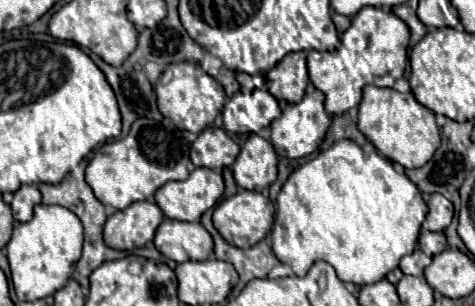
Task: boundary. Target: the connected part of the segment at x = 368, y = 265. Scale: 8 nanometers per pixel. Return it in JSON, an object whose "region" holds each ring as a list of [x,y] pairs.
{"region":[[[338,141],[292,171],[282,185],[278,195],[278,213],[270,233],[272,253],[298,277],[304,277],[314,261],[326,261],[336,269],[342,281],[352,281],[356,285],[378,283],[388,271],[398,267],[398,261],[404,255],[414,251],[426,211],[428,205],[424,203],[418,187],[406,177],[402,166],[380,155],[376,148],[364,153],[354,141]]]}

